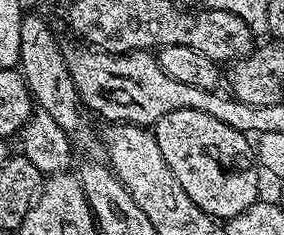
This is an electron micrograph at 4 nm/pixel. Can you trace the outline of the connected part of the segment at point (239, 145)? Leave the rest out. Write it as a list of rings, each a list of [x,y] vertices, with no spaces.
[[[188,109],[187,111],[171,111],[171,115],[163,115],[155,126],[155,136],[159,143],[159,151],[163,151],[163,159],[167,159],[167,167],[179,179],[179,187],[191,195],[194,203],[204,213],[218,219],[228,219],[247,211],[247,207],[257,204],[261,193],[262,170],[255,156],[254,146],[246,134],[235,131],[235,127],[227,127],[227,123],[219,123],[219,119],[211,119],[211,115],[203,115],[203,111]]]

